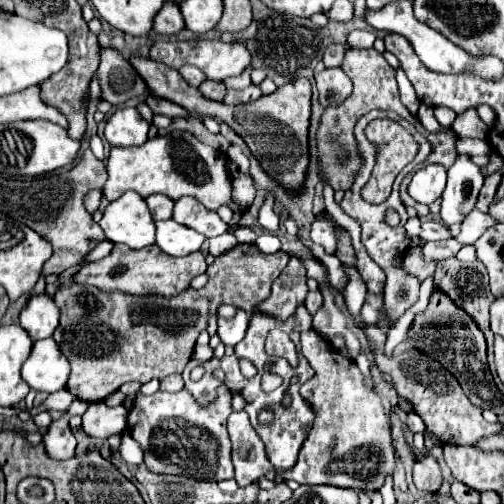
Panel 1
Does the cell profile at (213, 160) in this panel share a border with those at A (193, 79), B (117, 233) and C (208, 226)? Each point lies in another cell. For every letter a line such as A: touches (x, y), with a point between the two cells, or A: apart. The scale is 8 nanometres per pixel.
A: apart
B: touches (127, 191)
C: touches (198, 201)

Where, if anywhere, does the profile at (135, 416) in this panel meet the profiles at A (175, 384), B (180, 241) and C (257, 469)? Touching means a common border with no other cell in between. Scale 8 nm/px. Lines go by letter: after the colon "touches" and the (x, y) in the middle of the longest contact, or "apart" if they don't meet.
A: touches (171, 391)
B: apart
C: touches (231, 444)

